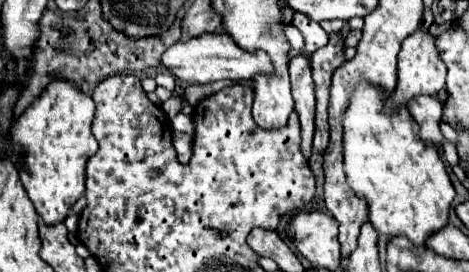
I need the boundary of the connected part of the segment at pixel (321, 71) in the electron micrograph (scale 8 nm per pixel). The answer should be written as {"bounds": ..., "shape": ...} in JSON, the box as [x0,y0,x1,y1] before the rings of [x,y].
{"bounds":[312,35,344,155],"shape":[[[330,35],[330,43],[312,53],[312,79],[316,89],[316,135],[314,149],[324,155],[326,143],[330,139],[328,131],[328,101],[330,101],[330,85],[332,73],[336,67],[344,63],[344,45],[340,35]]]}

